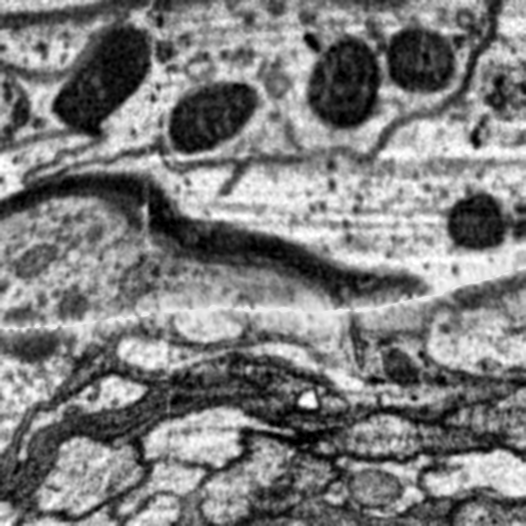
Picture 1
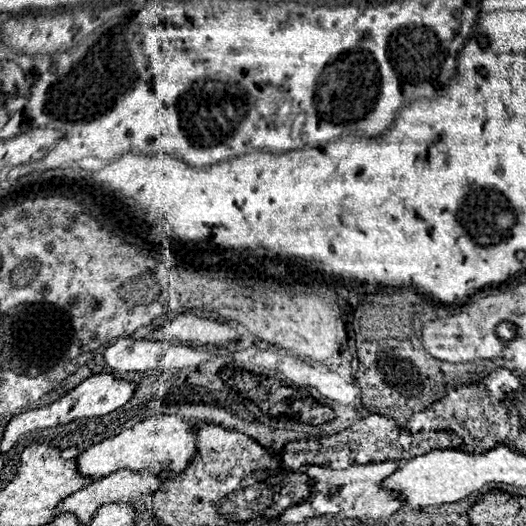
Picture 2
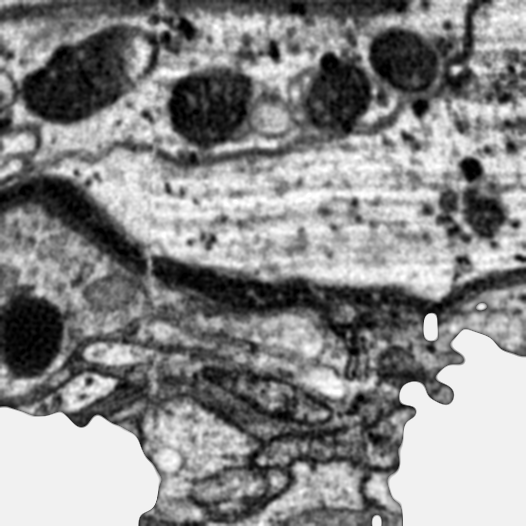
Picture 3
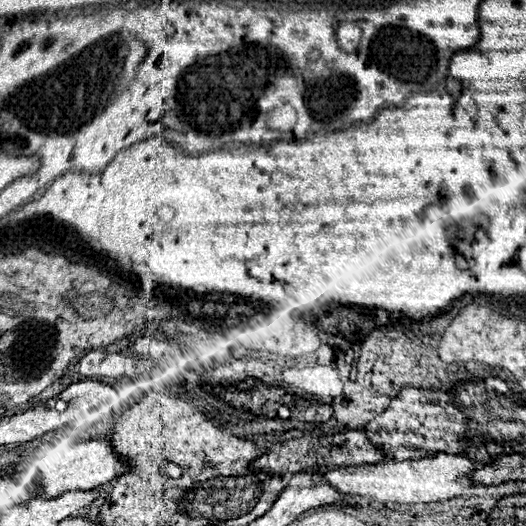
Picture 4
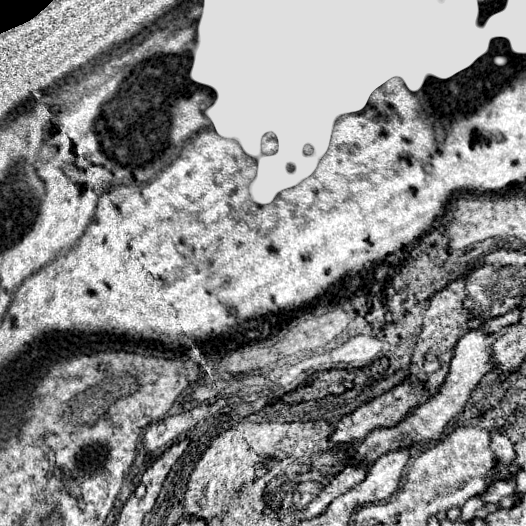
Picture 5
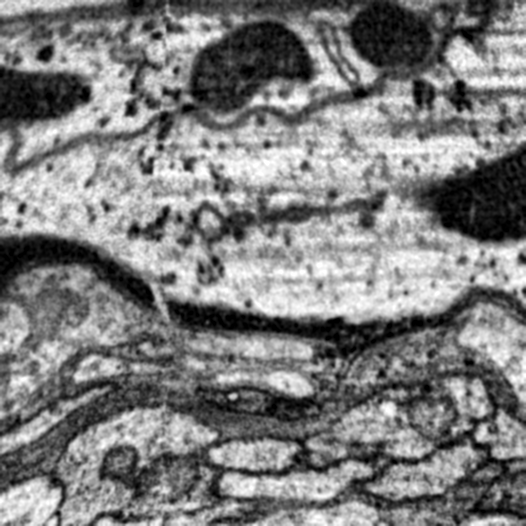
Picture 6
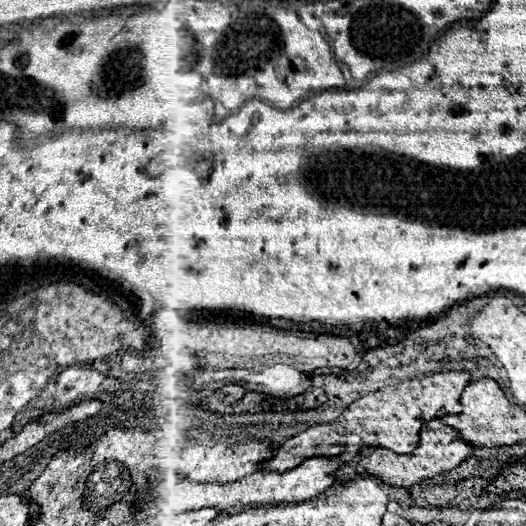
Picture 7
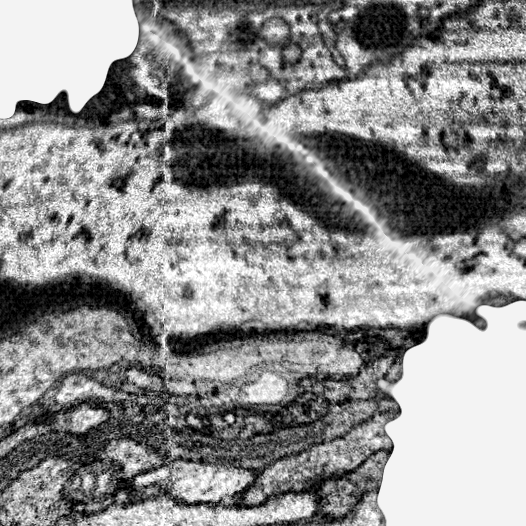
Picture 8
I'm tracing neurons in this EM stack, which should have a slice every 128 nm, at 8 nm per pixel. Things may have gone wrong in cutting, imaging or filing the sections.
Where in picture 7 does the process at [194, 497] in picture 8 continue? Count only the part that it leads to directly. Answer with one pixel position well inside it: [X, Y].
[205, 465]

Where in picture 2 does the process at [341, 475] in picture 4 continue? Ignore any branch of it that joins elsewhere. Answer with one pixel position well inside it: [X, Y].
[448, 476]

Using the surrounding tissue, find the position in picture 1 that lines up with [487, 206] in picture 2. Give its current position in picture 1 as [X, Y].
[476, 212]

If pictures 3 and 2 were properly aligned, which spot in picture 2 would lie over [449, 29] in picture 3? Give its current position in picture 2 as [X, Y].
[454, 16]

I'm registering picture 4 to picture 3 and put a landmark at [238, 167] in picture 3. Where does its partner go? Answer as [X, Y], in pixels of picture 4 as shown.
[239, 166]

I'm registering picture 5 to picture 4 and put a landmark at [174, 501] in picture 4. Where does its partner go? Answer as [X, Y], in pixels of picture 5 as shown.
[289, 493]

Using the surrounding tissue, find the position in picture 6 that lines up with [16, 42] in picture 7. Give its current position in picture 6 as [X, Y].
[33, 37]

